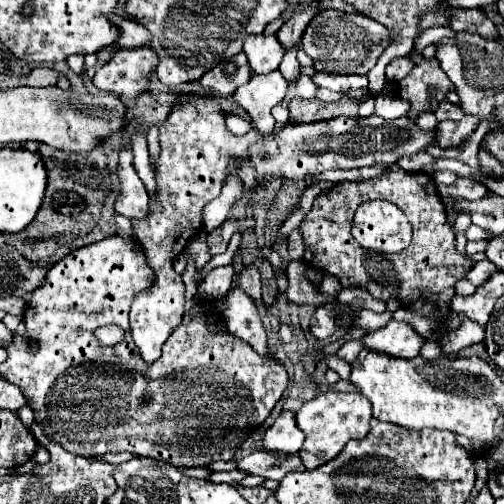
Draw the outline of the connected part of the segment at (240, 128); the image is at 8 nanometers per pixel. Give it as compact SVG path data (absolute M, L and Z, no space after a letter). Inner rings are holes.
M225 116L225 124L237 136L243 136L243 134L247 134L251 130L251 122L247 122L241 116Z

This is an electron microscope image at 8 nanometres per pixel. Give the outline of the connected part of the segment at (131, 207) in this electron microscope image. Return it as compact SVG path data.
M125 146L119 152L117 176L119 176L119 196L115 200L115 212L131 220L145 220L149 194L145 184L137 176L137 170L133 166L133 152L129 146Z

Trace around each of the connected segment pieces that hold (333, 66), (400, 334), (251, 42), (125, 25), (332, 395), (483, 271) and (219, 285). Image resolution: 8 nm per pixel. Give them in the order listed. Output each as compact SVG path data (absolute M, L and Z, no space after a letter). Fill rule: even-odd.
M327 10L311 20L311 24L303 34L301 48L313 58L315 70L323 70L327 74L367 74L375 66L385 46L389 44L389 40L383 36L389 38L389 30L375 24L367 16ZM339 40L353 40L353 44L345 44L345 42L341 44Z
M389 320L379 330L367 332L357 340L345 342L339 348L337 356L345 362L353 362L353 358L357 358L357 354L365 348L365 350L377 350L379 354L389 354L393 358L415 358L423 344L425 340L409 324Z
M249 34L249 38L245 38L243 52L255 74L269 74L277 70L283 58L283 48L275 34L271 36Z
M111 14L111 16L107 16L107 18L109 18L109 22L111 22L111 24L117 28L117 32L119 32L117 44L119 44L121 48L137 48L137 46L145 46L147 42L151 42L151 34L149 34L145 28L137 26L135 22L125 20L125 18L117 16L117 14Z
M329 390L325 394L317 394L315 398L307 400L295 414L295 422L305 432L305 442L299 452L299 458L303 466L311 470L333 460L349 440L361 440L369 434L371 406L369 400L361 394L343 394Z
M483 260L483 262L477 262L469 272L467 272L467 280L471 282L471 284L475 284L475 286L481 286L483 282L487 282L495 272L499 272L501 268L497 268L497 266L491 266L491 262L489 260Z
M233 264L213 268L213 270L199 282L199 296L201 296L203 300L219 300L219 298L225 298L225 294L227 294L229 288L231 288L233 274L235 274Z

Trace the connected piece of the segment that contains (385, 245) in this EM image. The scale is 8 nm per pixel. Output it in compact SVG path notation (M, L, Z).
M387 200L363 202L355 210L351 234L361 248L377 252L401 252L411 242L405 214Z

